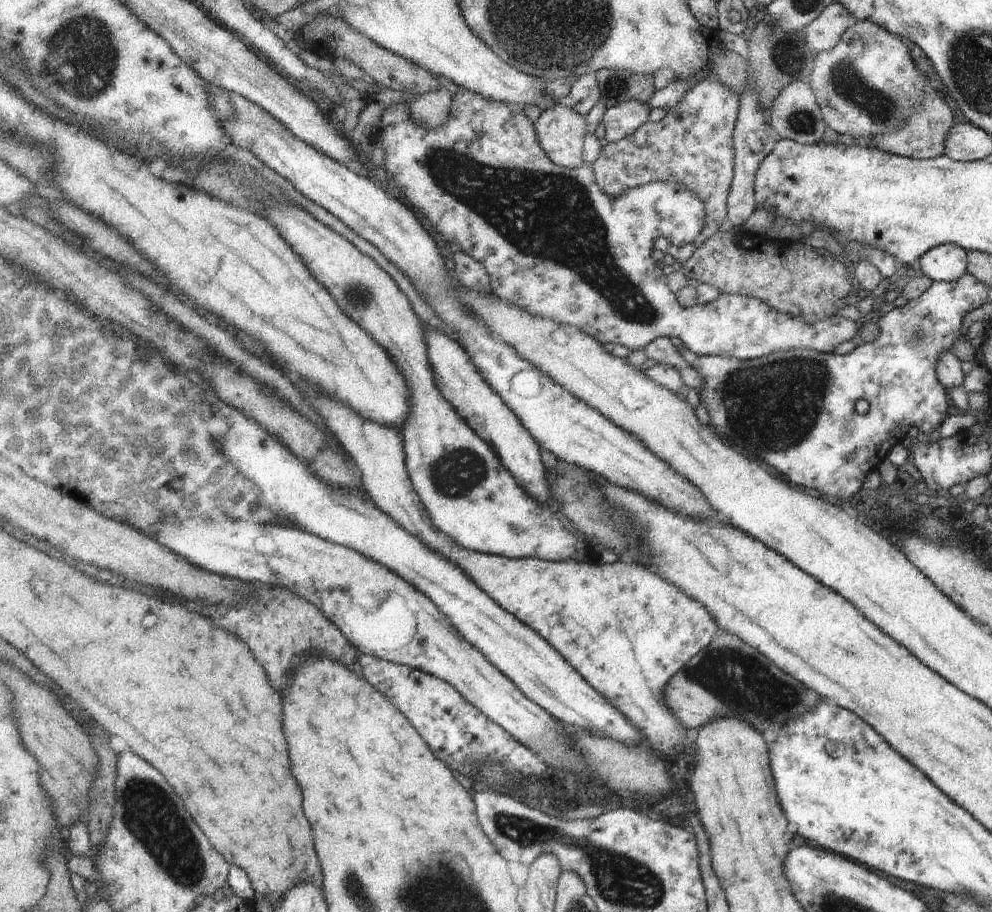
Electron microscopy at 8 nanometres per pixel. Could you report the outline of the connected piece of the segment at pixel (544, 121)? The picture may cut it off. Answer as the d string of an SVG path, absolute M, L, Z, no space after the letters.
M565 104L552 106L541 114L536 123L538 137L556 164L570 169L586 164L584 144L590 130L586 118Z

